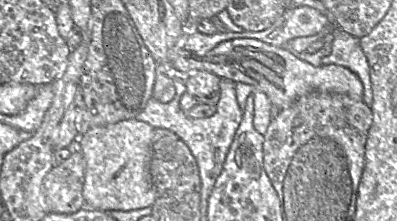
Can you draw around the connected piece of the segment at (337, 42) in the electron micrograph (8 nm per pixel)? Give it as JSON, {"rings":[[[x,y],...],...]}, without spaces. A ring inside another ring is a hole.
{"rings":[[[338,26],[333,27],[331,52],[322,59],[321,65],[339,65],[354,72],[363,85],[362,101],[371,106],[373,93],[370,68],[358,38],[344,32]]]}

